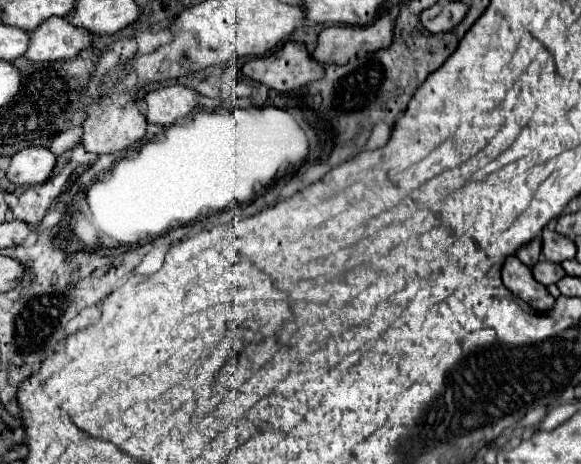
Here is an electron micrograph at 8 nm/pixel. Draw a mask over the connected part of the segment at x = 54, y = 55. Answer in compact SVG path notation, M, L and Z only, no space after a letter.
M53 17L29 33L29 47L25 57L29 61L57 61L71 59L91 43L91 33L71 29L65 17Z

